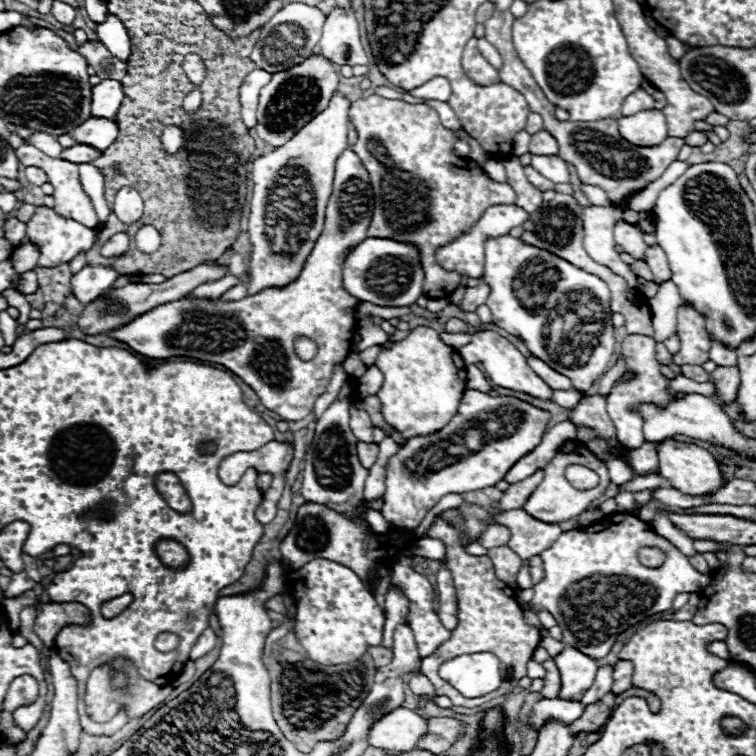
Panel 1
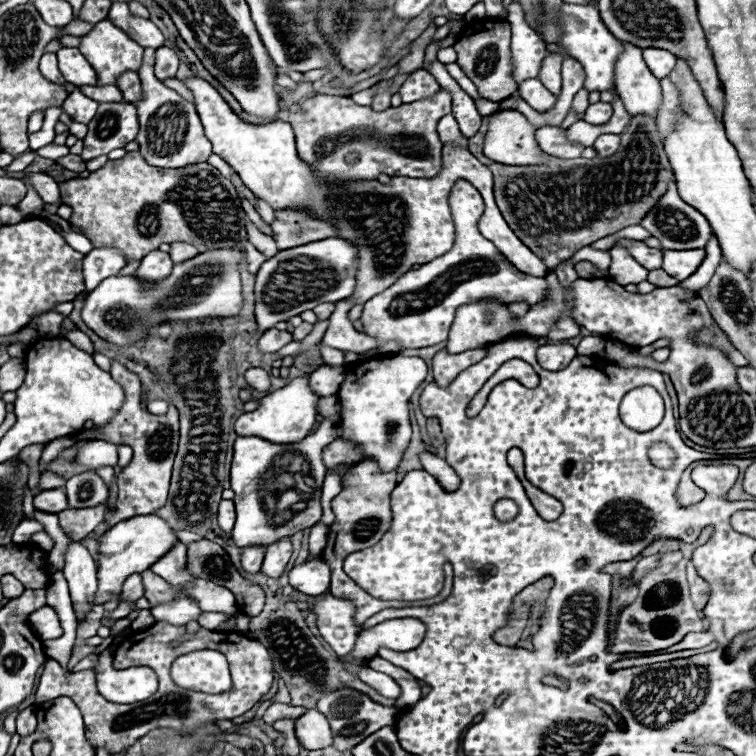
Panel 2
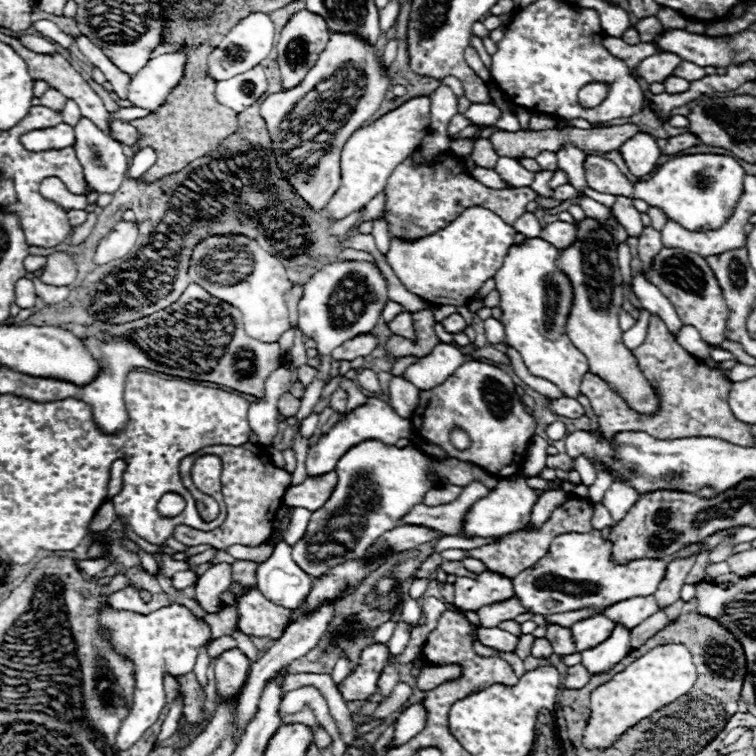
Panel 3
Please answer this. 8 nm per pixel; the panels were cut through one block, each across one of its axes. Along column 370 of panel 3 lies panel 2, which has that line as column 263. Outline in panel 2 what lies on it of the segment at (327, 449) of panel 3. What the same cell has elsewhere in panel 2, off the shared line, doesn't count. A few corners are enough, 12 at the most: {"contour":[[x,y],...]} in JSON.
{"contour":[[308,376],[264,396],[234,424],[238,436],[300,442],[320,396]]}

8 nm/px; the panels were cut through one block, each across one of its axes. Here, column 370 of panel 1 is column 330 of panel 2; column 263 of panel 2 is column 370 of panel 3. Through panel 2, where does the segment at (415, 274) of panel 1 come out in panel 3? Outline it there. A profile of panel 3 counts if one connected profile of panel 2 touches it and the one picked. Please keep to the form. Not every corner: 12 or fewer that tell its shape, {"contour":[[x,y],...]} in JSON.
{"contour":[[328,264],[298,328],[326,356],[370,332],[386,302],[376,266]]}

